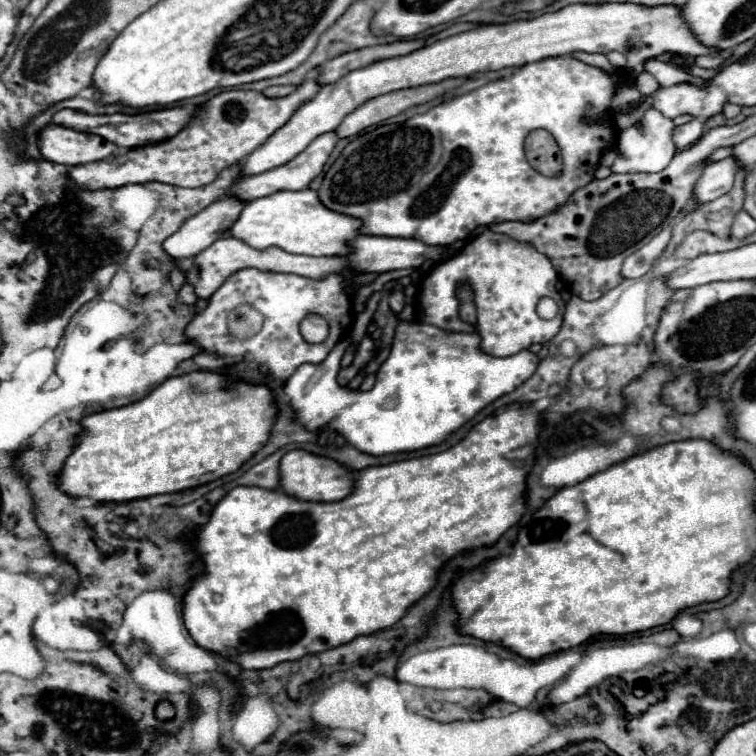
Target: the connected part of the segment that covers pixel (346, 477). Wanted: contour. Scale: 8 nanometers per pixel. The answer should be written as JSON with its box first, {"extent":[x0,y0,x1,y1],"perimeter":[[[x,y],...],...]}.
{"extent":[279,449,353,501],"perimeter":[[[293,449],[279,461],[279,487],[285,489],[285,493],[293,493],[293,497],[305,497],[305,501],[339,501],[351,493],[353,473],[337,461],[317,457],[303,449]]]}

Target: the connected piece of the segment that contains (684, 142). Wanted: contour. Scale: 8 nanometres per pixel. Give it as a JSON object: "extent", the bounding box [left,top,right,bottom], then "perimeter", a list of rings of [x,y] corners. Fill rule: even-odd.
{"extent":[673,119,703,149],"perimeter":[[[694,119],[673,131],[673,141],[677,149],[685,149],[693,145],[703,135],[703,124]]]}

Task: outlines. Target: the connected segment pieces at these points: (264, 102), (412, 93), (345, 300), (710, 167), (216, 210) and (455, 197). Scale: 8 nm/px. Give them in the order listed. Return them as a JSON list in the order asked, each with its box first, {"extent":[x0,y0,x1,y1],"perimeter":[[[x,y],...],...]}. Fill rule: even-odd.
[{"extent":[67,71,321,191],"perimeter":[[[313,71],[313,75],[305,79],[291,95],[281,99],[269,99],[261,93],[241,89],[219,93],[213,99],[209,99],[199,111],[199,115],[175,137],[161,143],[129,149],[127,153],[123,151],[109,161],[95,161],[71,167],[67,177],[77,189],[83,191],[117,189],[131,183],[149,183],[149,181],[161,181],[177,187],[207,185],[225,167],[239,163],[253,149],[263,145],[267,137],[271,137],[281,125],[285,125],[285,121],[289,121],[289,117],[301,103],[311,99],[321,89],[315,83],[315,75],[317,71]]]},{"extent":[335,79,461,139],"perimeter":[[[447,79],[447,81],[441,81],[437,85],[401,89],[401,91],[393,91],[393,93],[387,93],[387,95],[373,97],[373,99],[365,101],[363,105],[359,105],[355,111],[351,111],[341,121],[341,125],[335,129],[335,133],[337,133],[339,139],[359,135],[363,129],[367,129],[371,125],[379,125],[385,119],[395,117],[395,115],[399,115],[401,111],[405,111],[405,109],[409,109],[413,105],[421,105],[421,103],[437,99],[441,95],[441,89],[453,87],[459,81],[461,79]]]},{"extent":[185,269,355,381],"perimeter":[[[241,269],[233,273],[207,299],[207,307],[199,311],[185,327],[185,337],[193,345],[201,347],[203,351],[215,353],[217,357],[239,357],[241,361],[247,363],[267,365],[267,371],[273,379],[285,381],[293,375],[293,371],[301,363],[321,363],[327,357],[327,353],[347,335],[347,331],[351,333],[355,317],[347,285],[349,279],[345,275],[335,275],[335,273],[327,275],[325,279],[309,279],[291,273],[269,273],[269,271],[263,273],[257,269]],[[243,303],[253,305],[265,317],[263,329],[249,339],[237,339],[229,335],[227,329],[227,313]],[[309,313],[323,315],[329,323],[329,337],[319,345],[309,345],[307,341],[303,341],[299,333],[299,323]]]},{"extent":[691,157,741,205],"perimeter":[[[731,157],[717,161],[717,163],[713,163],[713,161],[707,163],[701,177],[693,185],[691,195],[697,199],[699,205],[705,205],[705,203],[729,193],[733,187],[733,179],[735,179],[737,169],[741,169],[741,167]]]},{"extent":[163,197,243,259],"perimeter":[[[221,197],[211,203],[201,213],[189,217],[171,237],[163,241],[163,251],[171,259],[195,257],[201,249],[209,247],[223,231],[233,225],[237,213],[241,213],[243,201],[233,201],[233,197]]]},{"extent":[317,55,617,247],"perimeter":[[[569,55],[527,63],[515,69],[508,77],[502,76],[502,70],[487,72],[485,79],[476,73],[467,78],[465,95],[439,103],[401,125],[381,125],[355,137],[325,173],[317,191],[319,201],[331,211],[357,217],[361,221],[359,233],[363,235],[407,237],[439,247],[465,241],[477,227],[501,221],[529,223],[563,205],[573,191],[593,181],[601,153],[617,143],[615,127],[603,115],[617,91],[617,79]],[[583,117],[593,117],[593,121],[583,123]],[[533,129],[545,129],[555,137],[563,157],[563,169],[557,177],[543,177],[527,161],[523,141]]]}]

